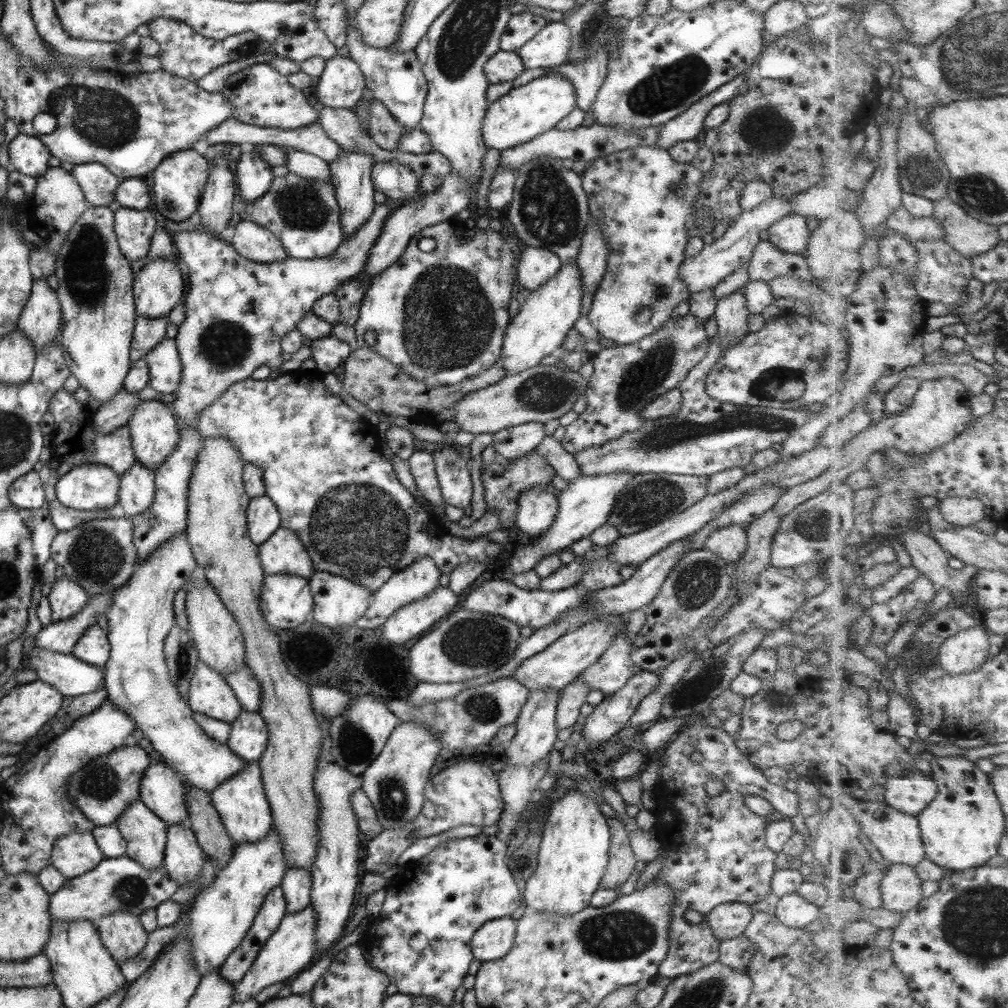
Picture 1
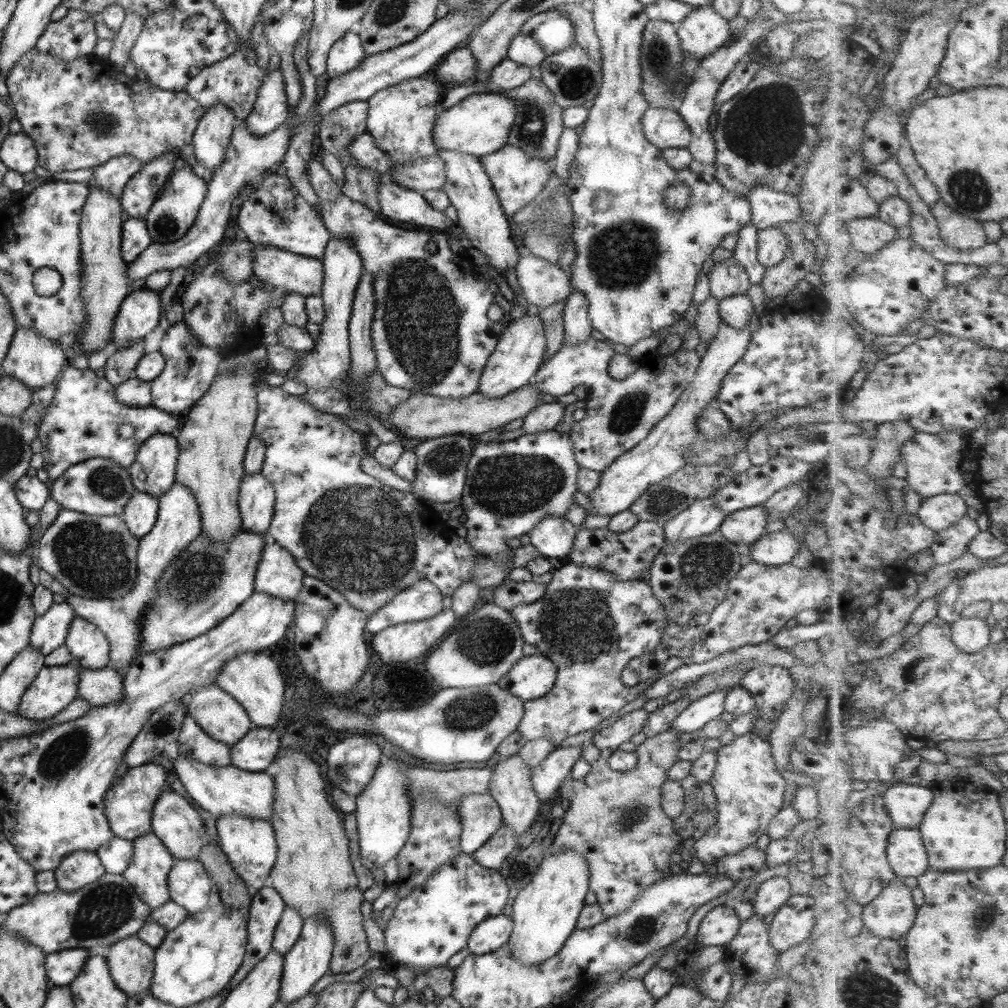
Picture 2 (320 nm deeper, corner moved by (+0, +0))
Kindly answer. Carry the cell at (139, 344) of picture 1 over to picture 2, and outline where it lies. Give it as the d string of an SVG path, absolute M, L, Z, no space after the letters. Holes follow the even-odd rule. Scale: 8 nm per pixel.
M139 340L126 346L117 348L107 358L104 366L104 377L113 387L119 386L122 382L133 376L137 362L144 355L143 340Z

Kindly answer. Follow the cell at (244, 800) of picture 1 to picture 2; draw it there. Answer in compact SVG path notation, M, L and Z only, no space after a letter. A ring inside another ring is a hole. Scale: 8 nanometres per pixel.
M225 815L225 817L221 816L216 820L215 827L219 838L219 849L227 858L227 863L231 865L235 874L250 891L256 891L268 885L268 876L276 860L276 843L270 822L237 817L237 815Z

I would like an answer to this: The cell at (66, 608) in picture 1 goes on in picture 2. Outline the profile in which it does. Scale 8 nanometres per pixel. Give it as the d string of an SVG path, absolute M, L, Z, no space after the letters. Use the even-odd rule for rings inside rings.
M65 601L51 604L42 615L34 618L28 646L32 646L43 656L49 654L63 644L73 617L73 609Z

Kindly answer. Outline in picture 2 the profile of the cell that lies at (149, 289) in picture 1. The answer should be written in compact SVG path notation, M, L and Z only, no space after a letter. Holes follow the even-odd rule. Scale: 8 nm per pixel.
M141 287L126 295L113 320L111 346L115 349L125 348L129 343L143 340L146 334L158 326L159 313L159 294Z

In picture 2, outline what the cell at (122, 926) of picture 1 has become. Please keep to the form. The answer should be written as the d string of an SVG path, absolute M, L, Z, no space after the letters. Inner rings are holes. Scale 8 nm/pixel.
M136 935L122 938L110 946L105 962L115 986L128 998L150 994L150 984L154 971L154 949L141 942Z

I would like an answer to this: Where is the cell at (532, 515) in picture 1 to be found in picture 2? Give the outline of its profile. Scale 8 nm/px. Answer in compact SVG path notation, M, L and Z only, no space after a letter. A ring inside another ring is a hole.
M559 516L557 518L542 518L528 532L529 544L538 552L539 556L559 558L565 561L571 550L575 533L578 529Z

